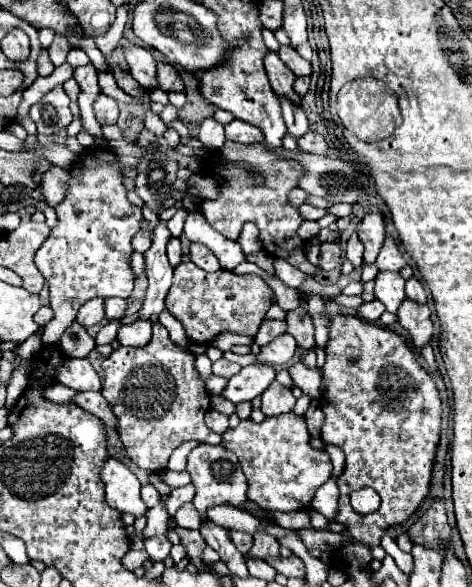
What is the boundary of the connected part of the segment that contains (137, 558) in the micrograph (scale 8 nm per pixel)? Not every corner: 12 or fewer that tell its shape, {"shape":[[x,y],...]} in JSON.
{"shape":[[129,550],[121,564],[125,570],[137,570],[145,558],[143,550]]}

